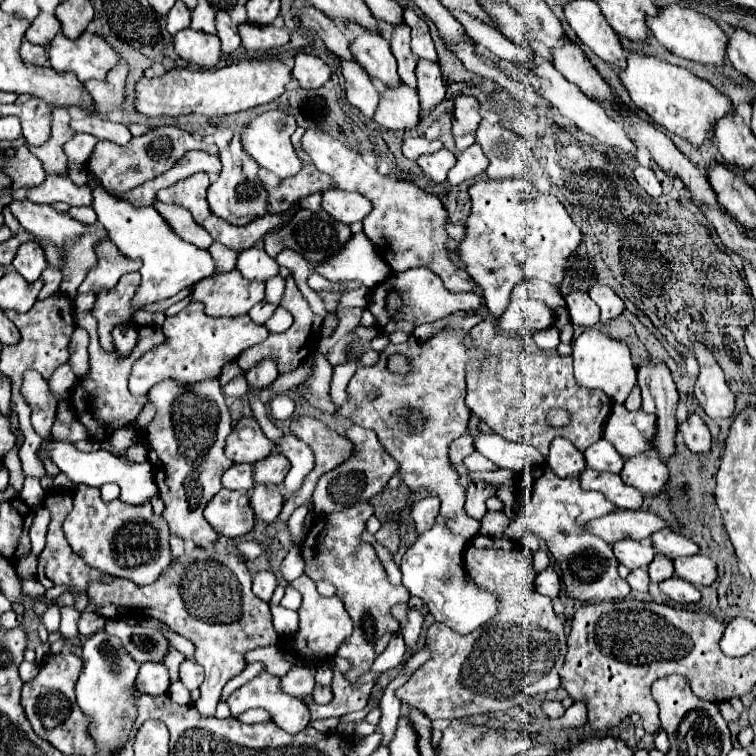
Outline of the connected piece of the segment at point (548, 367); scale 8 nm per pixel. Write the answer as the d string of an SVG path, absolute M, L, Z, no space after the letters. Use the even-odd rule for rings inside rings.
M488 320L472 328L464 344L488 352L482 362L470 360L466 364L466 406L496 434L510 442L528 442L542 454L548 454L548 446L556 434L572 440L580 452L602 438L602 428L614 402L604 392L582 388L576 382L572 356L560 356L556 350L542 350L534 344L530 332L506 334ZM560 406L572 412L572 424L562 430L544 428L544 416Z

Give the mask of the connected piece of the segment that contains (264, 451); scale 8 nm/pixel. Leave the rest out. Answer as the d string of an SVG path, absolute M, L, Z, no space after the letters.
M244 418L228 436L226 456L232 462L248 462L256 464L272 454L274 444L264 436L258 422L254 418Z

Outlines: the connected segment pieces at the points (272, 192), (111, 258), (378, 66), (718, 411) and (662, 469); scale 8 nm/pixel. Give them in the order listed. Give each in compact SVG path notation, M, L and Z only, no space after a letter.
M302 164L302 170L282 180L276 188L268 190L268 214L278 214L288 210L294 202L314 194L314 192L326 192L334 186L332 178L324 172L318 172L314 164Z
M112 240L100 242L96 246L96 254L98 254L98 264L88 272L88 276L79 286L78 292L96 294L102 288L110 290L112 286L116 286L116 282L120 280L122 274L132 272L140 266L140 262L130 260L124 254L120 254L120 250L116 248L116 244L112 244Z
M344 22L344 26L356 36L354 42L350 42L350 52L360 64L364 64L370 78L378 84L400 84L396 58L388 48L388 40L380 32L372 32L356 22Z
M694 344L694 356L700 364L700 376L694 390L700 406L710 418L730 418L734 414L734 394L724 380L722 368L702 344Z
M654 454L628 458L620 476L628 486L638 488L644 496L658 496L670 478L666 464Z

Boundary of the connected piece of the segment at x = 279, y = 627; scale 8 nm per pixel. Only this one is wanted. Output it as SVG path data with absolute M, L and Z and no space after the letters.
M270 605L273 616L273 626L275 630L286 636L293 635L299 624L298 613L296 611L288 610L281 605Z

